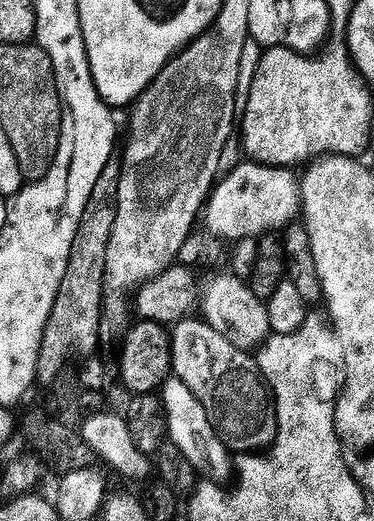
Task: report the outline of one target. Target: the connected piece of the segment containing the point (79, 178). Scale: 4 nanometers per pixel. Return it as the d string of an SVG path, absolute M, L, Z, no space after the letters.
M59 46L59 58L63 58L63 70L57 74L63 74L63 82L59 85L59 93L63 95L66 109L73 116L74 135L76 144L74 145L73 162L75 174L71 174L71 190L79 194L79 190L93 190L93 186L105 169L105 164L109 163L111 157L117 154L115 141L119 138L119 130L115 127L115 118L112 107L103 101L99 95L99 89L95 87L95 81L91 75L91 63L87 61L87 50L79 50L79 46Z

